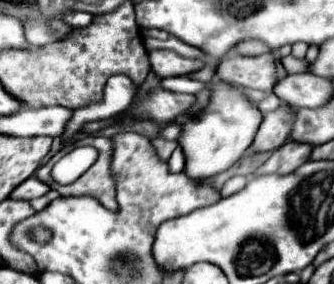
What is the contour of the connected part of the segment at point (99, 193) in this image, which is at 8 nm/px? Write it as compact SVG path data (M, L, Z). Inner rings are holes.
M86 136L78 142L74 142L74 146L94 146L98 150L98 160L94 162L94 166L90 166L90 170L86 174L82 174L76 182L72 182L68 186L56 184L50 176L52 166L60 158L60 154L56 154L38 170L38 178L42 182L46 182L52 190L60 192L60 196L92 196L92 198L100 200L100 204L106 206L108 210L118 212L118 202L114 198L114 180L112 180L112 172L110 172L112 140L104 138L104 136Z

